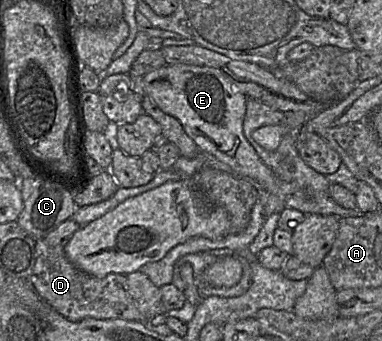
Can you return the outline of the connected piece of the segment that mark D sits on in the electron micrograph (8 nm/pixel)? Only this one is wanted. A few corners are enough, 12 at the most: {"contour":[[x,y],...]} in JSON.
{"contour":[[36,239],[29,283],[67,320],[150,323],[160,289],[138,271],[96,278]]}

